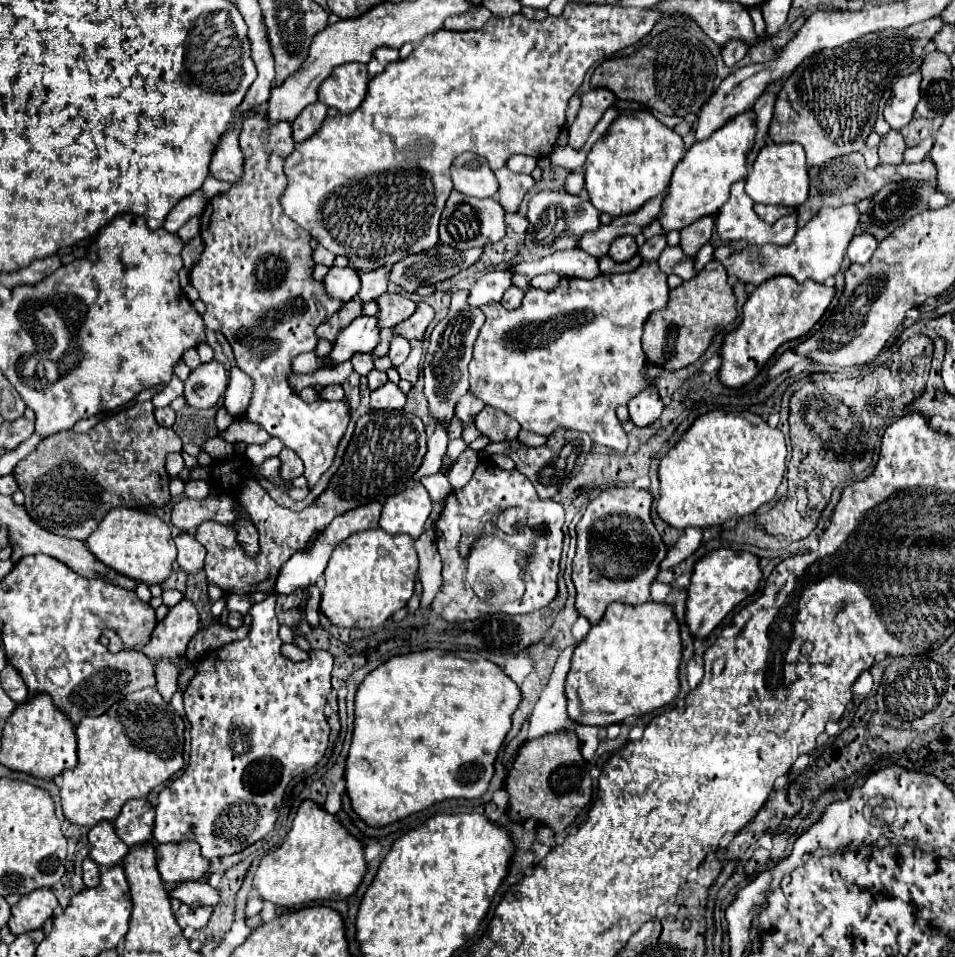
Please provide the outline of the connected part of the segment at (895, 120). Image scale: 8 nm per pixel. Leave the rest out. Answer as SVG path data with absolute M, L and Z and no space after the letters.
M915 71L901 77L893 85L893 95L883 109L883 117L891 125L891 129L905 127L913 119L919 101L921 101L921 73Z

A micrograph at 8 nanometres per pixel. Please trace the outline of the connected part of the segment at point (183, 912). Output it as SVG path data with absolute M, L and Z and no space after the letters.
M179 905L175 911L175 919L177 925L181 929L185 927L193 927L193 929L203 929L209 919L211 919L213 907L189 907L189 905Z

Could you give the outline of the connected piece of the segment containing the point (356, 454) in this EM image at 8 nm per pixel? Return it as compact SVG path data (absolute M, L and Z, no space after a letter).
M369 411L359 417L353 439L343 455L343 463L329 481L327 489L303 511L297 513L277 505L255 479L245 481L245 485L241 485L241 505L245 505L245 513L253 517L259 529L261 553L259 557L249 559L237 549L231 529L225 529L223 525L211 521L201 523L197 527L195 539L207 549L205 559L207 581L211 585L219 585L223 593L235 595L269 593L271 589L275 589L283 563L293 553L301 551L307 545L307 541L321 529L325 529L335 517L355 507L367 505L371 501L379 501L379 491L381 503L387 497L401 493L403 487L411 481L411 477L419 469L425 451L427 451L425 427L419 417L405 411Z

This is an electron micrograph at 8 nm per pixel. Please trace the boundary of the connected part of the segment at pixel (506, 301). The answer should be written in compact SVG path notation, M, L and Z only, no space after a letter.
M509 287L509 289L505 291L503 299L501 299L501 305L503 305L505 309L517 309L517 307L521 305L521 301L523 301L523 295L525 295L523 289L519 289L519 287Z

